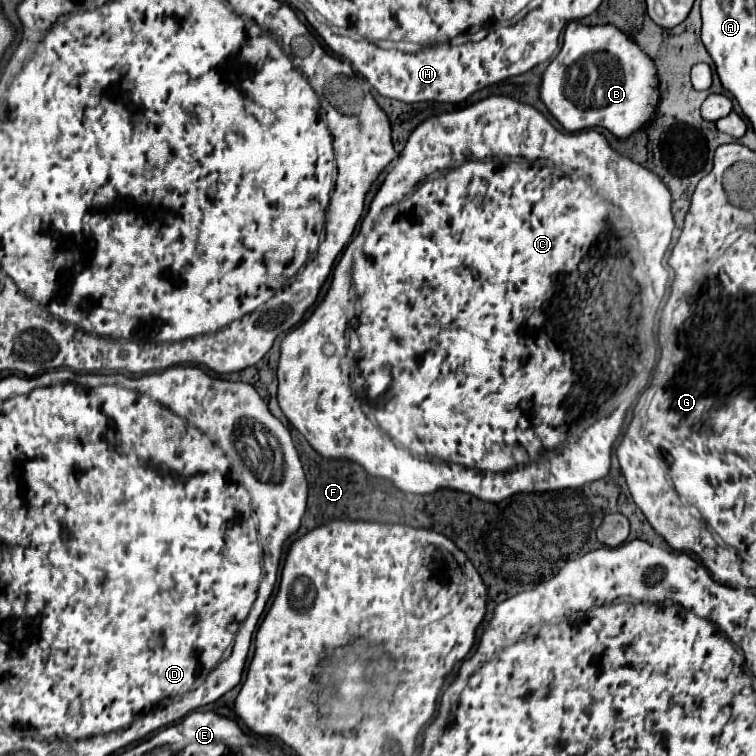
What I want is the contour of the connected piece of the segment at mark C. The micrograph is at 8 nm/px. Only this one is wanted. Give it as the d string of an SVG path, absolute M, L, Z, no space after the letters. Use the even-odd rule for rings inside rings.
M497 95L461 111L429 117L411 133L403 155L373 197L357 236L337 263L329 293L315 307L311 317L281 341L281 359L277 367L277 399L281 411L317 453L355 461L365 467L367 473L393 481L405 493L433 493L447 487L471 493L483 501L503 501L521 491L555 491L603 479L609 473L613 441L623 434L627 409L634 406L643 387L649 383L658 356L656 335L659 317L669 298L666 261L673 227L671 193L665 189L665 183L655 173L615 153L607 139L595 129L579 133L557 131L535 107ZM585 175L593 181L601 197L593 193L591 181ZM609 263L615 263L615 273L609 271Z

